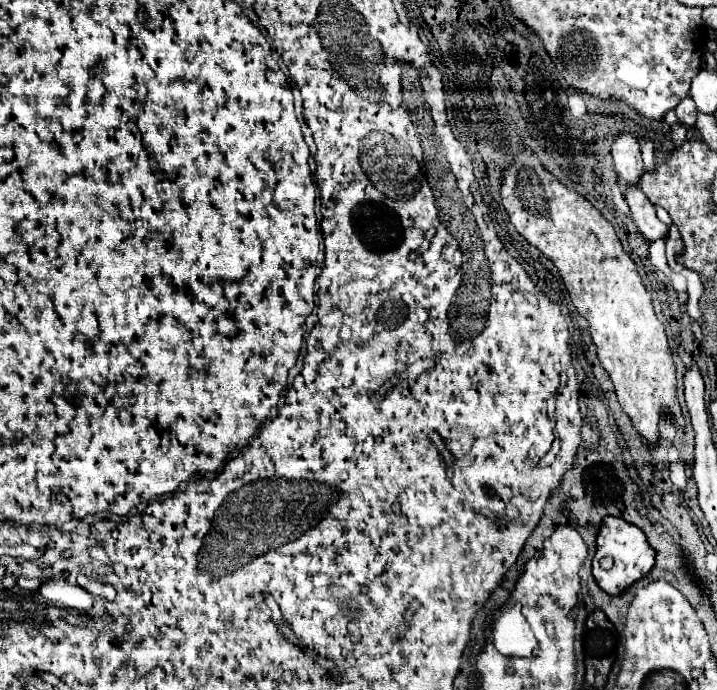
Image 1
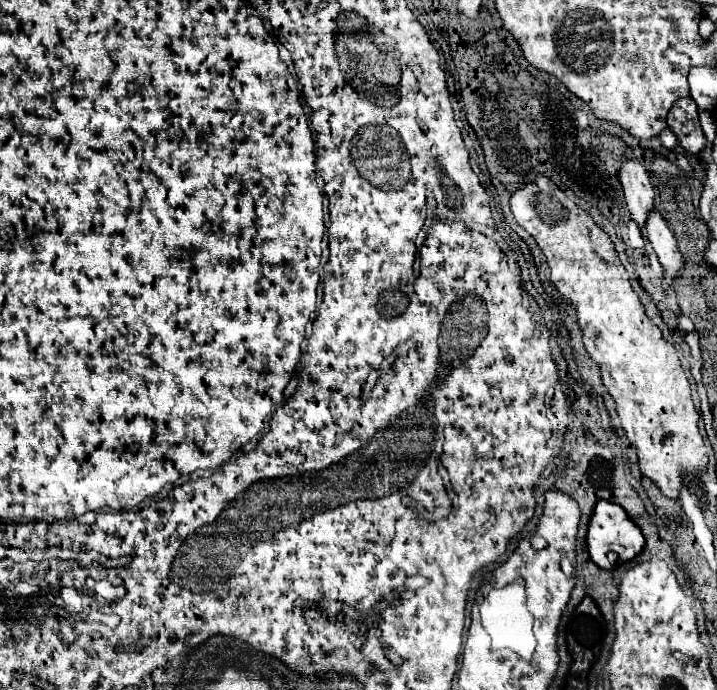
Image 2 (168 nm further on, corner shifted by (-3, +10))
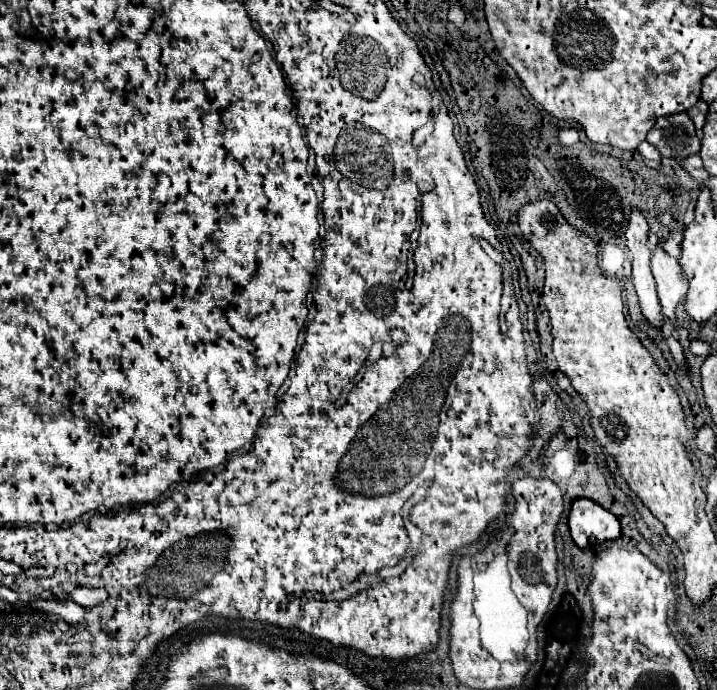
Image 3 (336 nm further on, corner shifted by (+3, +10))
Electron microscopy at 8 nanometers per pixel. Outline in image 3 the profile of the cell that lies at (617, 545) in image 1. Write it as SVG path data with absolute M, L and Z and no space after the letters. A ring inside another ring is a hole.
M579 498L571 504L569 532L573 542L581 548L593 548L605 540L621 538L621 524L615 514L609 514L603 506L593 500Z

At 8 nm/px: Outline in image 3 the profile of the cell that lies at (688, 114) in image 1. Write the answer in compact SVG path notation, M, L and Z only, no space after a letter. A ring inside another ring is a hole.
M687 112L657 118L653 130L647 134L647 140L659 148L661 156L669 158L687 158L701 150L701 142L695 134L695 124Z

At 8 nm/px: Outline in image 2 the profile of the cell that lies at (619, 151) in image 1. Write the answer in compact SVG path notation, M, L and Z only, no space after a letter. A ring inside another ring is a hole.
M627 158L623 162L623 168L619 172L619 180L623 184L625 202L631 214L631 220L641 228L647 222L647 216L653 208L655 200L655 184L651 182L647 170L633 158Z

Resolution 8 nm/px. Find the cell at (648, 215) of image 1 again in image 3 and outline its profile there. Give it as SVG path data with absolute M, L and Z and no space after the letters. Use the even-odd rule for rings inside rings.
M657 242L655 246L655 254L651 258L651 268L653 268L653 276L655 276L655 284L657 284L657 294L661 300L661 308L663 314L675 322L675 306L685 298L687 294L687 278L679 266L679 262L669 256L663 246Z

